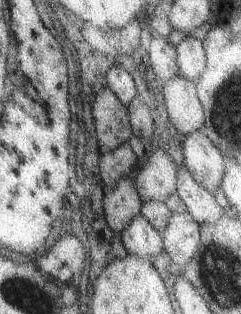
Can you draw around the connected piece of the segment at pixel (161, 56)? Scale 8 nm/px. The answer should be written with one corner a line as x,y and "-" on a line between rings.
151,35
146,57
153,70
153,86
171,80
177,74
175,46
169,44
166,37

